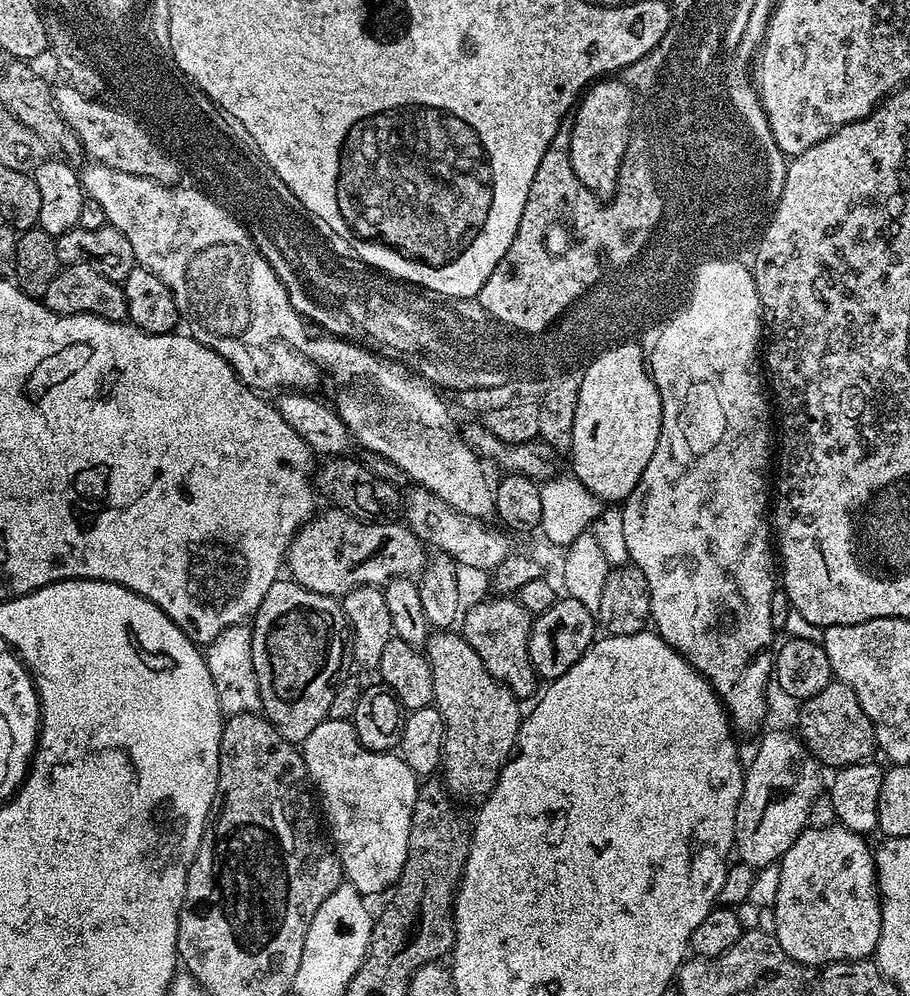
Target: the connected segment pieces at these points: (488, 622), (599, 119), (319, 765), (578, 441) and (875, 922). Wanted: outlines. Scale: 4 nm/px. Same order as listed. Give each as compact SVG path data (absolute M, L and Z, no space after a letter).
M496 598L500 600L484 600L462 616L464 629L462 635L467 644L482 658L482 666L490 670L496 680L501 680L517 698L525 698L532 691L537 691L538 677L530 662L528 647L532 633L532 613L527 612L515 598Z
M604 78L593 83L577 103L569 154L577 178L603 200L616 195L620 161L630 141L636 98L630 86L618 78Z
M327 719L314 726L314 734L310 734L310 738L304 740L302 751L308 780L314 788L316 783L316 788L324 799L324 812L332 819L330 840L339 859L343 879L368 898L375 892L387 893L402 874L402 866L406 862L410 818L414 814L414 802L418 791L416 773L410 770L403 755L372 752L369 748L364 748L356 736L355 728L346 720Z
M636 342L615 343L605 352L601 352L589 363L585 376L580 381L578 390L578 410L574 414L574 442L570 459L571 471L577 480L595 494L601 502L627 500L636 489L636 483L642 478L660 437L662 422L662 402L652 381L649 361L646 352Z
M838 822L829 828L807 827L778 861L780 877L774 935L791 960L805 966L823 966L867 960L875 953L880 937L880 893L876 858L864 840L867 839L861 833L851 832Z

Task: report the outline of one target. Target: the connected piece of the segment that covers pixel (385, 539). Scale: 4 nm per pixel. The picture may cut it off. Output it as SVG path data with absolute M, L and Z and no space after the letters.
M343 510L328 511L305 520L288 547L287 571L306 590L342 598L358 586L383 586L396 576L412 578L423 572L425 541L403 523L369 522Z

